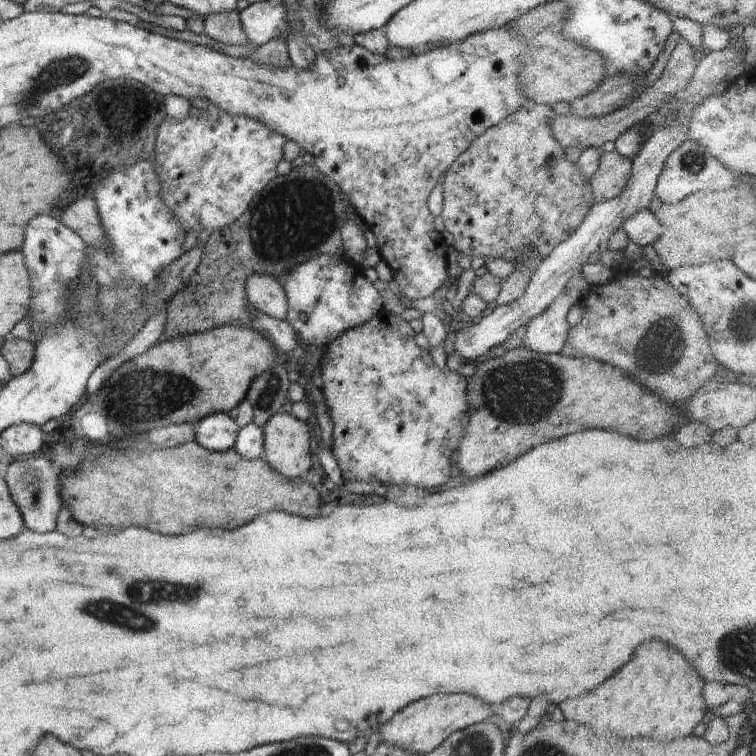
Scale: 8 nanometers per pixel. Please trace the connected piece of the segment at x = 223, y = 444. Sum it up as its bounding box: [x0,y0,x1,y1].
[194,413,238,451]

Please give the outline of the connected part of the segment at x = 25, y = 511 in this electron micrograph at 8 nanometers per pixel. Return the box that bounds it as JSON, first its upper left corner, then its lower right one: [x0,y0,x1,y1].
[5,455,63,533]

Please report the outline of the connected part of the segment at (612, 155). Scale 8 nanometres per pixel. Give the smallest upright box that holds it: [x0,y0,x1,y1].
[591,151,633,203]

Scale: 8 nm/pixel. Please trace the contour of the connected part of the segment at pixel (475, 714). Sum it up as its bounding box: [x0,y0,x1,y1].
[380,694,496,754]

